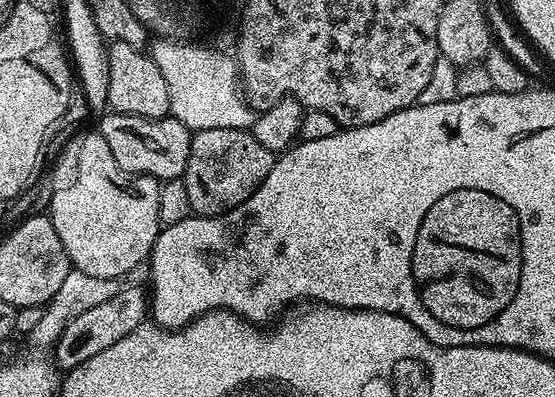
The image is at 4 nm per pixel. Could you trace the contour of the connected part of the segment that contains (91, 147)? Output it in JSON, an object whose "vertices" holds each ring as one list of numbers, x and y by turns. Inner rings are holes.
{"vertices":[[100,131,81,132,71,137,53,172,53,193,49,196,47,209,49,220,55,226,55,234,59,234,63,250,67,250,70,265,83,274,115,280,125,276,131,266,148,260,157,241,157,233,163,227,159,218,160,189,161,184,154,176,131,176,124,172,119,162,115,162,107,142,103,142]]}

